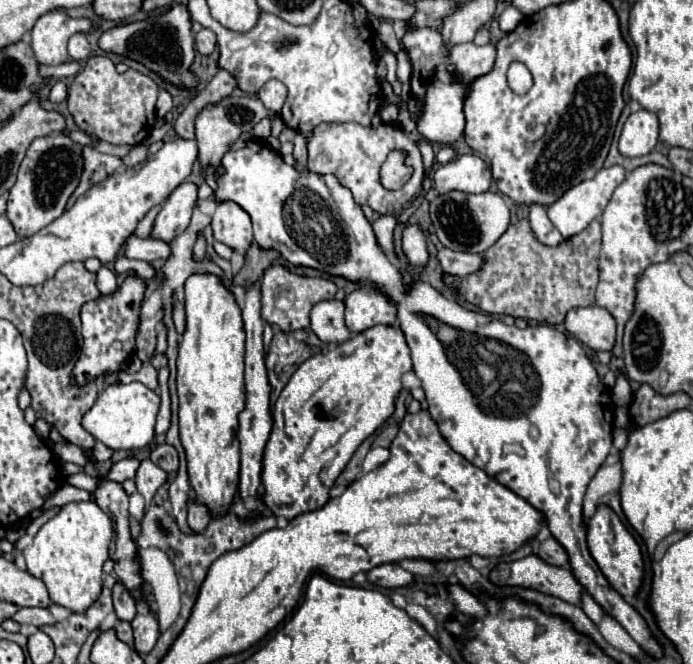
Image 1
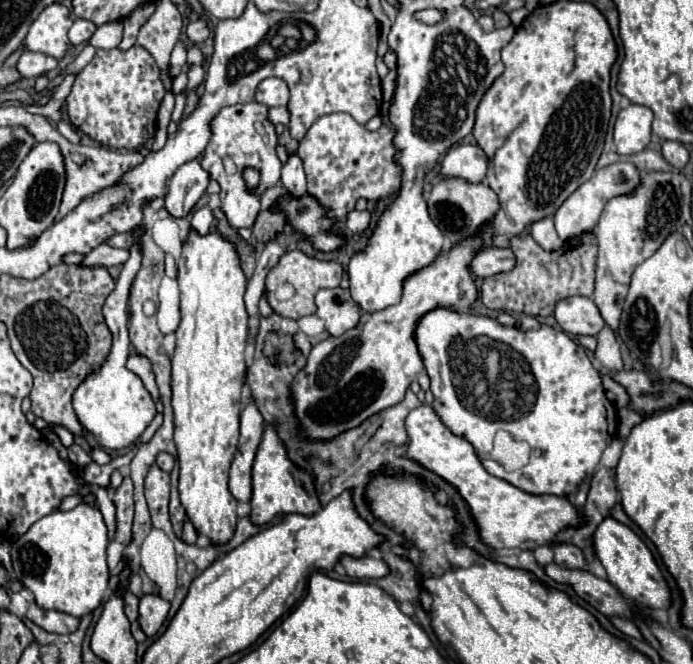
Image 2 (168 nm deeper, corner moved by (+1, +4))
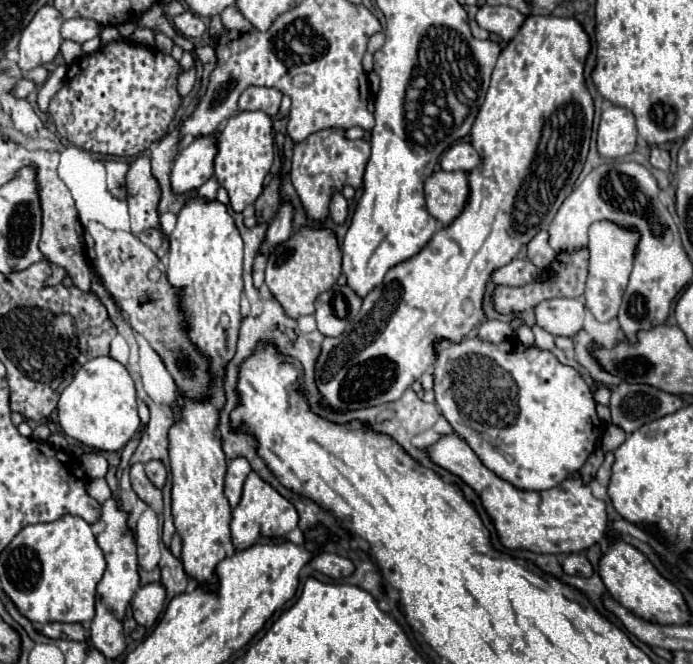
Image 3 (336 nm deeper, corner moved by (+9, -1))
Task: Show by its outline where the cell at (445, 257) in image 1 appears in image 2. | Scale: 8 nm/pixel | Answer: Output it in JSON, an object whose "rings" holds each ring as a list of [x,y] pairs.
{"rings":[[[487,230],[483,235],[484,250],[476,254],[472,260],[472,272],[480,278],[496,276],[502,272],[510,272],[514,268],[514,252],[510,248],[492,248],[492,231]]]}

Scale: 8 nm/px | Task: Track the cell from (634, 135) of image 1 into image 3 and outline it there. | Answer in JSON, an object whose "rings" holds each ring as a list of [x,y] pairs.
{"rings":[[[624,107],[604,109],[598,127],[598,153],[604,159],[618,159],[636,147],[636,117]]]}

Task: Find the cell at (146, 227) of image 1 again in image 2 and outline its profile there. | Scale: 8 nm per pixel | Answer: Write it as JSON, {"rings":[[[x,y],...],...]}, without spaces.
{"rings":[[[134,246],[130,250],[128,262],[124,264],[124,268],[120,272],[114,292],[108,296],[108,300],[104,304],[104,320],[106,320],[110,332],[114,332],[110,356],[106,356],[106,360],[100,364],[100,368],[90,372],[72,394],[72,406],[74,406],[74,412],[80,420],[80,424],[94,436],[94,440],[100,446],[114,448],[114,450],[134,444],[140,438],[140,434],[146,430],[146,426],[152,422],[152,418],[156,416],[154,402],[152,402],[148,390],[144,388],[142,380],[134,372],[124,368],[126,360],[130,356],[130,340],[128,340],[128,326],[126,326],[126,322],[128,322],[128,290],[140,268],[140,260],[142,260],[140,248]]]}

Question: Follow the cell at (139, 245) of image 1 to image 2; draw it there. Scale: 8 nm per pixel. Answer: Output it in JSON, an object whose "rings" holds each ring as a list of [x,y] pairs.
{"rings":[[[100,244],[92,252],[88,252],[78,266],[106,266],[108,268],[108,266],[124,264],[128,260],[128,256],[130,256],[128,250],[116,250],[108,244]]]}

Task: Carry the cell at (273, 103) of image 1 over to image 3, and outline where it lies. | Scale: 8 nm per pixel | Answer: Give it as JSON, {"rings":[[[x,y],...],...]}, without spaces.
{"rings":[[[248,87],[238,101],[240,111],[264,111],[268,115],[274,115],[280,107],[282,93],[272,87]]]}

